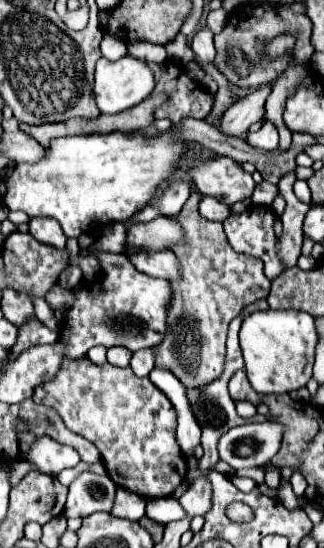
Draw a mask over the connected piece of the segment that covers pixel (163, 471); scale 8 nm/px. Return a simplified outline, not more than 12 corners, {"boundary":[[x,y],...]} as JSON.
{"boundary":[[67,361],[33,401],[147,499],[187,475],[171,401],[131,369]]}

